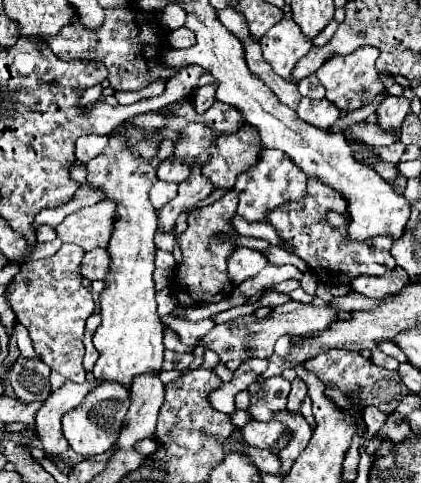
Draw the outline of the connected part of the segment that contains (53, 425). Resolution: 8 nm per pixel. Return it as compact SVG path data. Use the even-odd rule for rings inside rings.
M65 383L61 389L53 391L47 401L43 403L43 407L37 411L35 415L35 433L39 437L39 441L43 443L43 451L47 457L59 457L63 455L69 445L61 433L61 417L77 407L83 397L93 389L95 385L91 383Z

